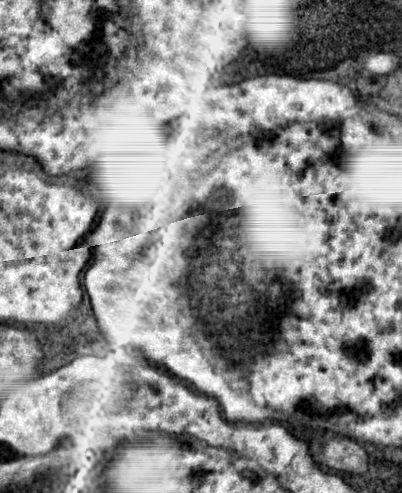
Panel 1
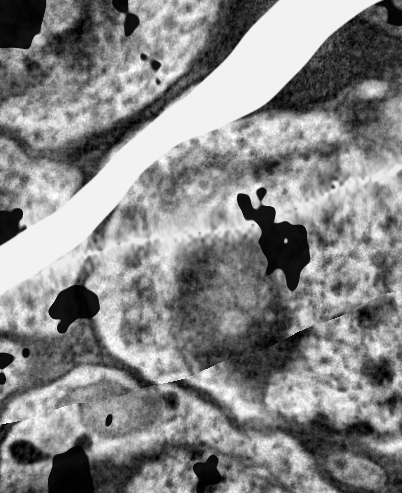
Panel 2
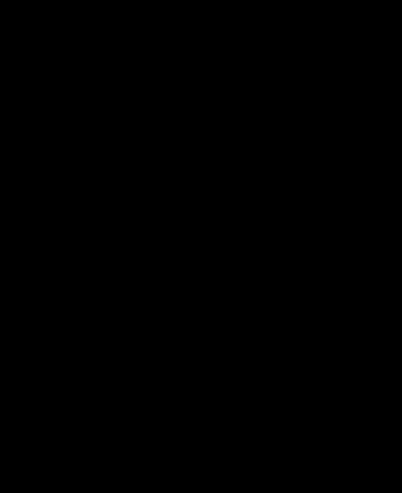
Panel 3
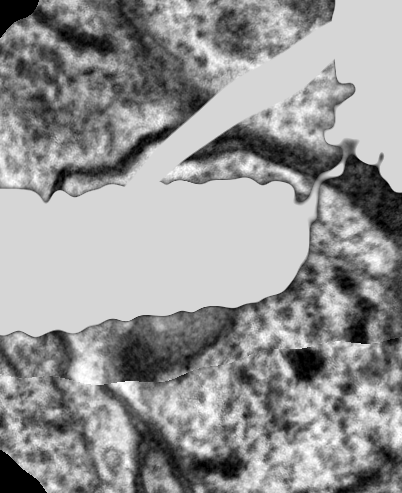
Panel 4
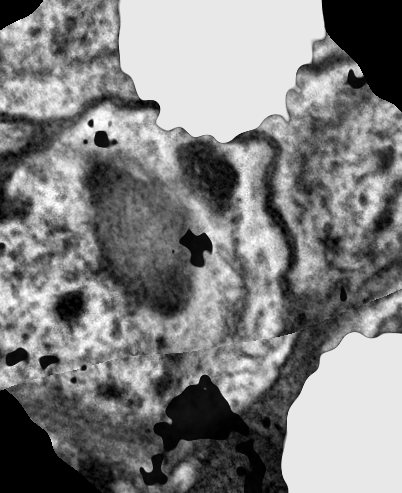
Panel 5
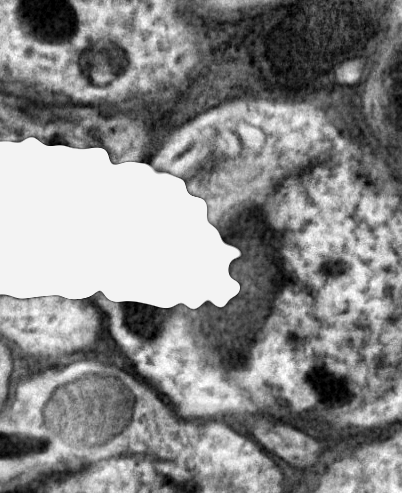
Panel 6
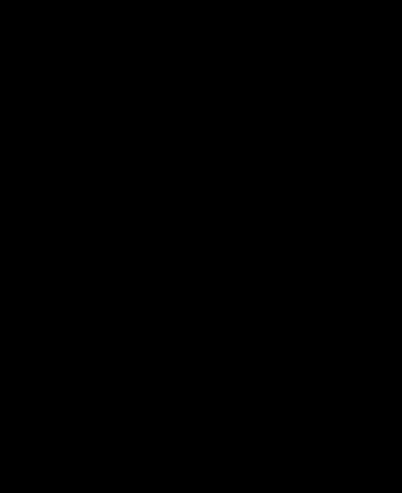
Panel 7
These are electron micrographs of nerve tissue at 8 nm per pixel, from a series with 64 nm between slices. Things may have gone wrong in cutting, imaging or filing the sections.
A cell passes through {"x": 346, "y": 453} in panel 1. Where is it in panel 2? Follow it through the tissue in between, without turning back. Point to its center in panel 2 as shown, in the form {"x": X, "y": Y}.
{"x": 350, "y": 468}

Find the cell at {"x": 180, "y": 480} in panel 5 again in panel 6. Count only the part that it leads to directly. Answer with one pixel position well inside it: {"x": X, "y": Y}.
{"x": 350, "y": 73}

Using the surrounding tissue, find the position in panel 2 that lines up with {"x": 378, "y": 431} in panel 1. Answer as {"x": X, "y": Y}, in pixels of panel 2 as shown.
{"x": 399, "y": 450}

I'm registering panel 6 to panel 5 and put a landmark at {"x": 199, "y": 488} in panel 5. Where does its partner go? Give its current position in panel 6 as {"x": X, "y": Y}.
{"x": 351, "y": 52}

